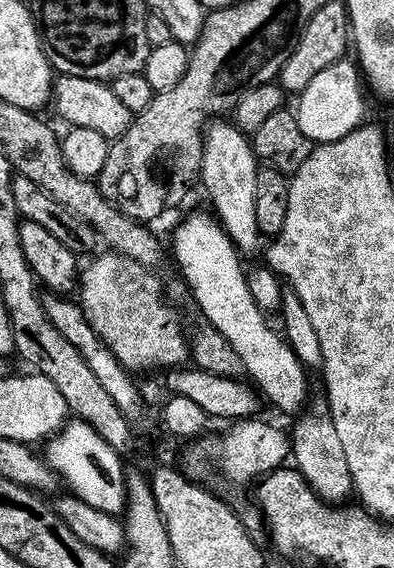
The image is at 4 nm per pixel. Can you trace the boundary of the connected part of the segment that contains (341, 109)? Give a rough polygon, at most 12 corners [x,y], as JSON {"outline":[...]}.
{"outline":[[352,60],[328,65],[299,95],[310,141],[334,141],[366,120]]}

